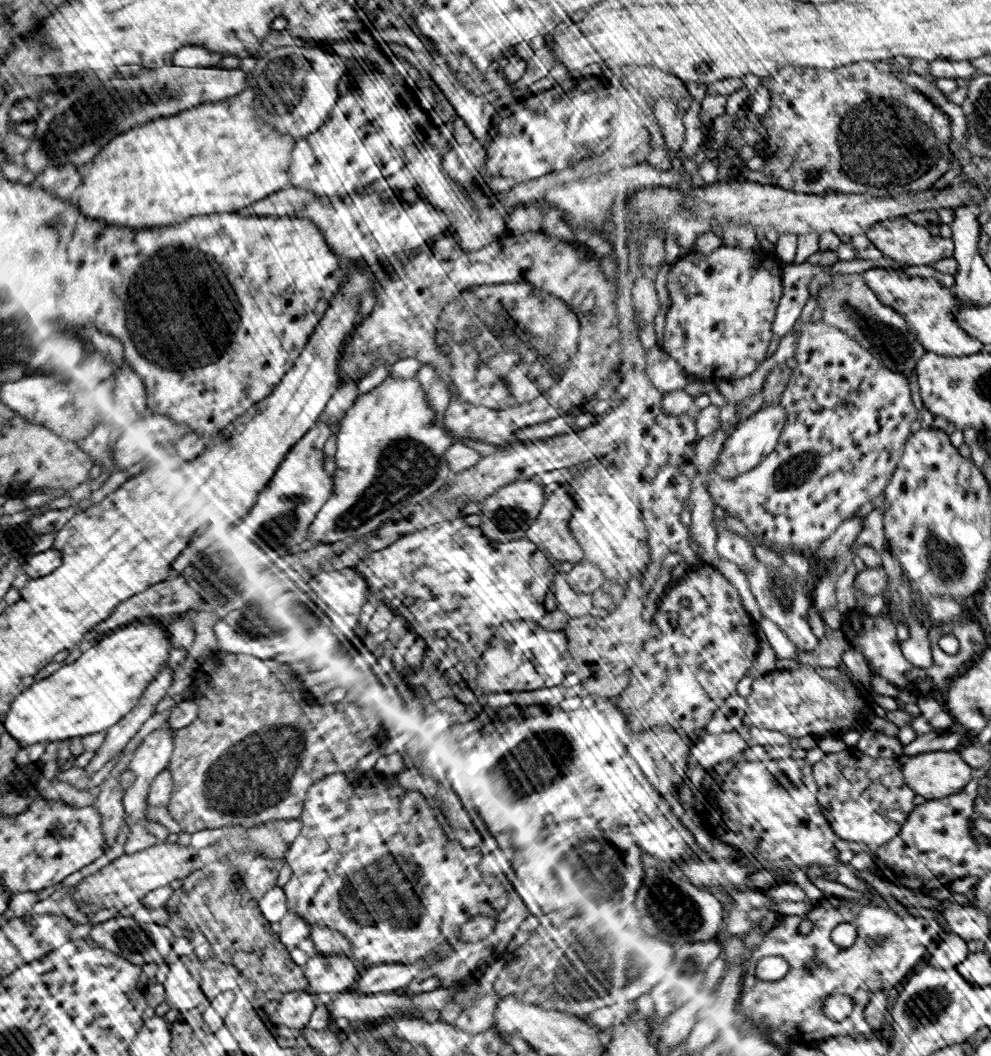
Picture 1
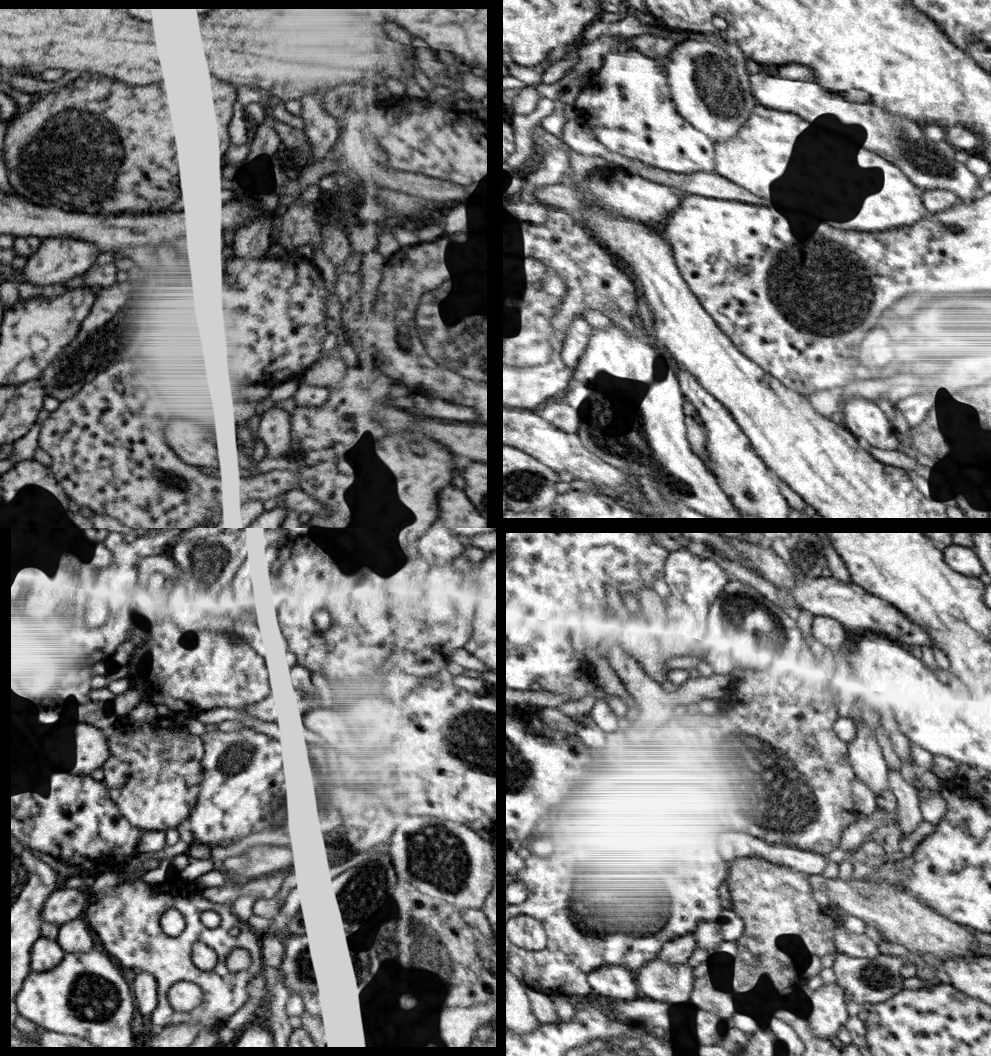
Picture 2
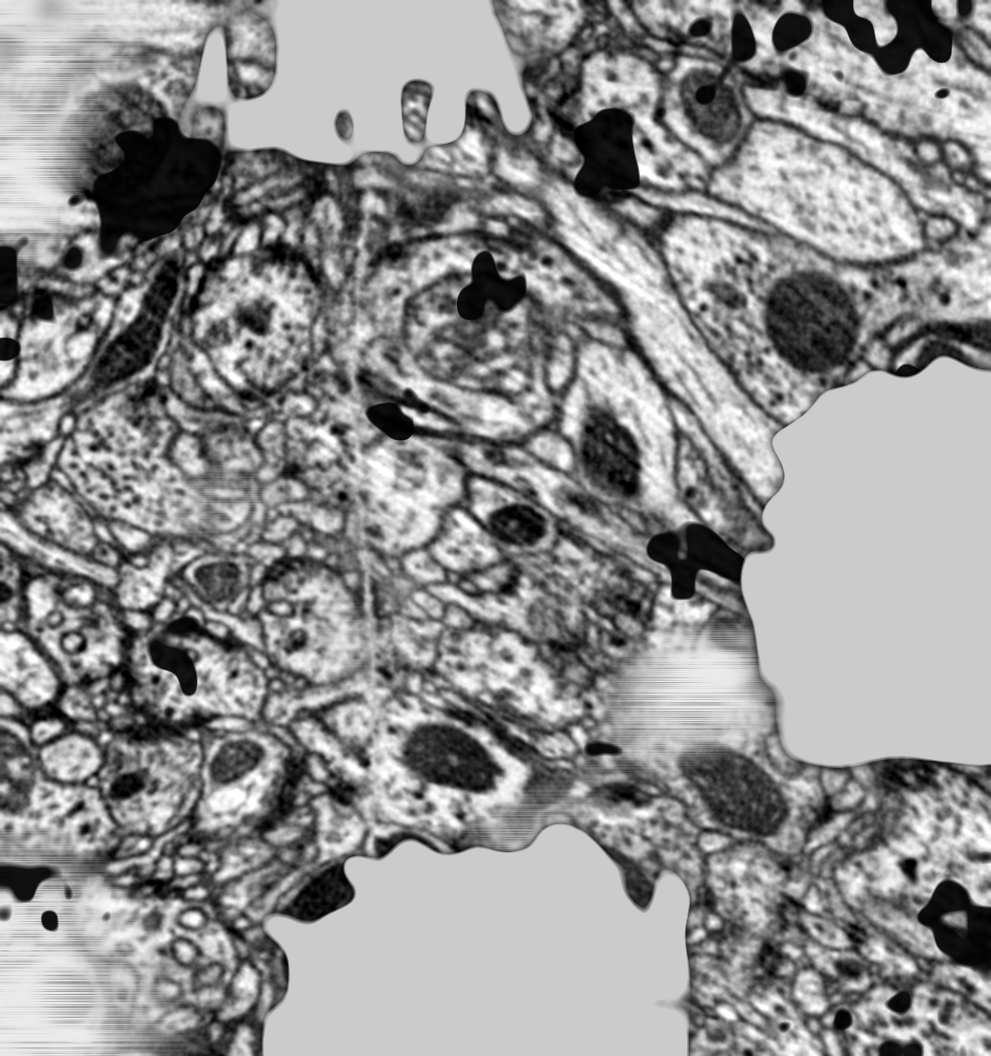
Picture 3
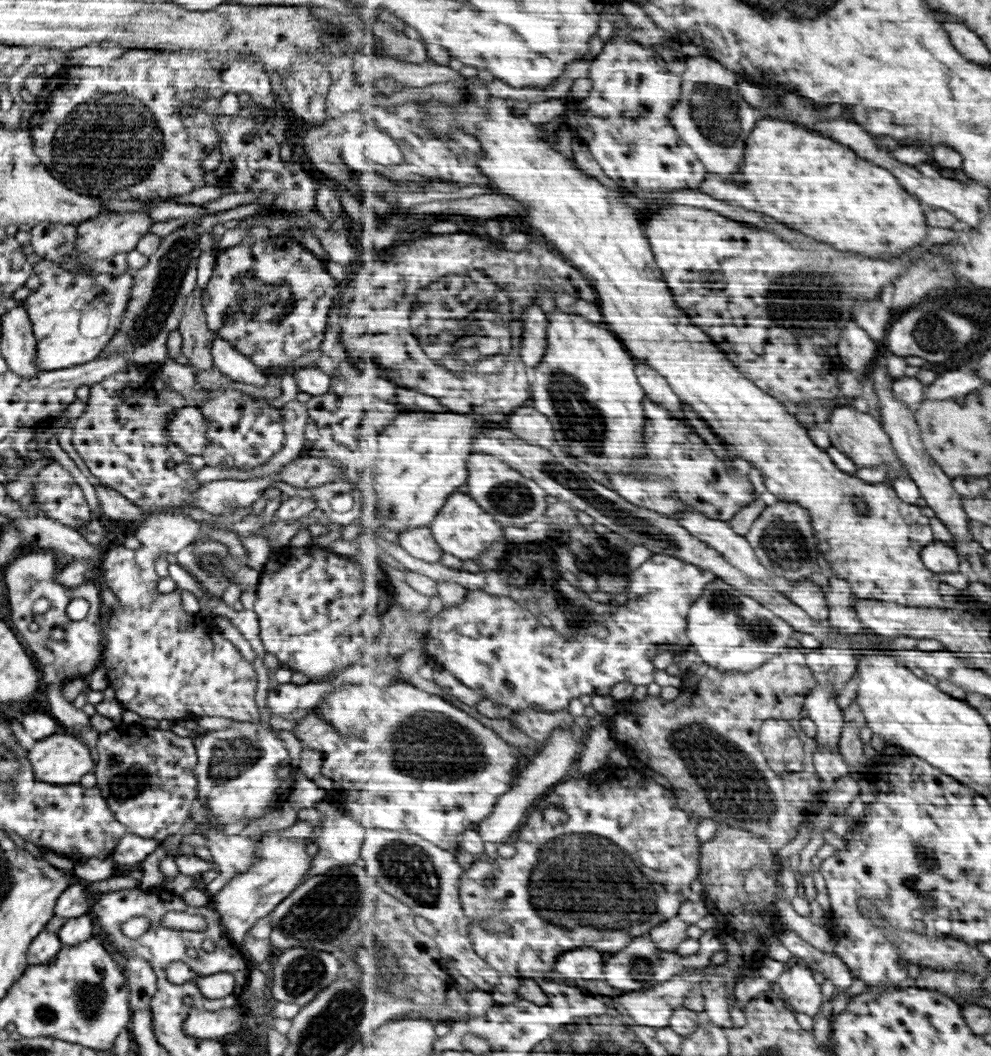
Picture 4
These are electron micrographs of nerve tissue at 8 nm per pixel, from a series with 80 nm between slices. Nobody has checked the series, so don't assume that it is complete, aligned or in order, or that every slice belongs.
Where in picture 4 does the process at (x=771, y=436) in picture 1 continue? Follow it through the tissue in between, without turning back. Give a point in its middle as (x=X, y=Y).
(x=186, y=428)

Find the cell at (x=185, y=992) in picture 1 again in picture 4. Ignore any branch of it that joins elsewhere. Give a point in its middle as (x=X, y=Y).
(x=799, y=986)

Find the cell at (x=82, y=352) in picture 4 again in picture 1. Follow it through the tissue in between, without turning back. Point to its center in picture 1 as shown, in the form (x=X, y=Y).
(x=928, y=306)

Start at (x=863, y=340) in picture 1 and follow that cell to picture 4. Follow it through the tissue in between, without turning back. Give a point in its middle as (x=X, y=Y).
(x=156, y=302)

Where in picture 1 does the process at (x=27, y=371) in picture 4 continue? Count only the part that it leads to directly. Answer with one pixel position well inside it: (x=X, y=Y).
(x=974, y=285)

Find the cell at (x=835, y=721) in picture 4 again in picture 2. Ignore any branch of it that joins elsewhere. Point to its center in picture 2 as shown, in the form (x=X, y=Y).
(x=867, y=756)

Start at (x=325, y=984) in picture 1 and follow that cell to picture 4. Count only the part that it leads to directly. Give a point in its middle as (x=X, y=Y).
(x=642, y=966)

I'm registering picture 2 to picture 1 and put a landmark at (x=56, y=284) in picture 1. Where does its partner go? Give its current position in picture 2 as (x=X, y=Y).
(x=944, y=272)

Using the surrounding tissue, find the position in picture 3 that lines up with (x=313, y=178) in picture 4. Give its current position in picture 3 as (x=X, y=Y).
(x=314, y=173)

